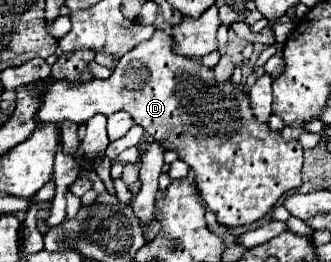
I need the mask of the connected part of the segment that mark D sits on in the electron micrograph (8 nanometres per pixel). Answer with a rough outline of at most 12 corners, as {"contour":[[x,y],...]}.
{"contour":[[157,31],[37,119],[125,111],[225,227],[301,187],[303,147]]}

